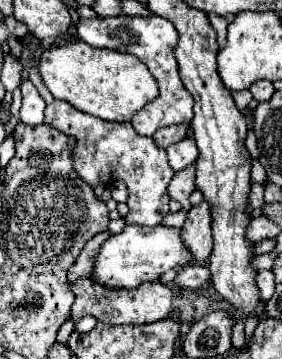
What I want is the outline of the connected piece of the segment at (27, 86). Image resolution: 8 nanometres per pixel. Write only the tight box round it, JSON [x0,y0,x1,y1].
[20,78,44,126]

